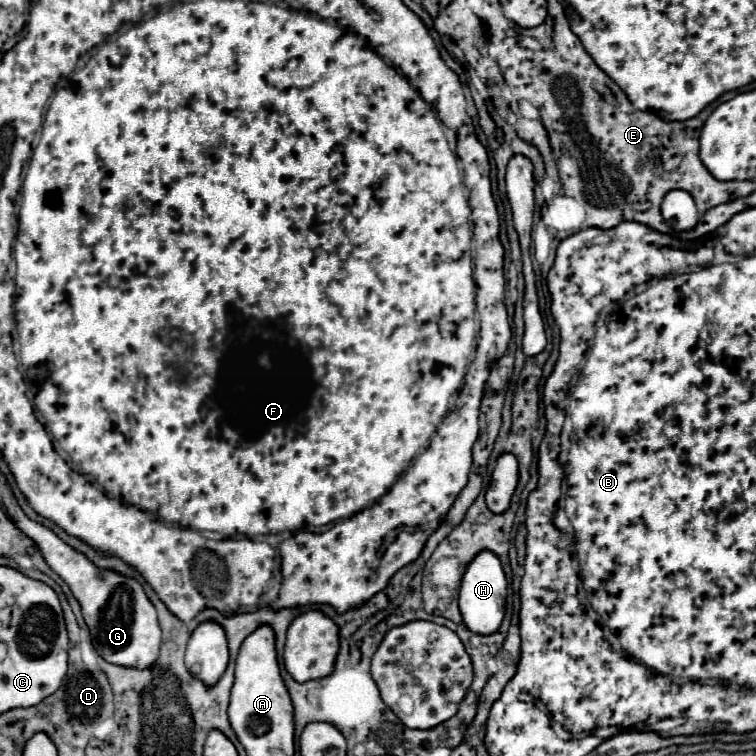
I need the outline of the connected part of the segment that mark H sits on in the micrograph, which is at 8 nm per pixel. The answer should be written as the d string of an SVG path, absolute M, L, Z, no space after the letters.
M479 552L479 556L475 556L475 560L471 560L471 564L467 566L459 592L459 610L463 614L465 626L481 636L497 632L503 620L505 596L507 596L507 580L499 558L493 552Z

